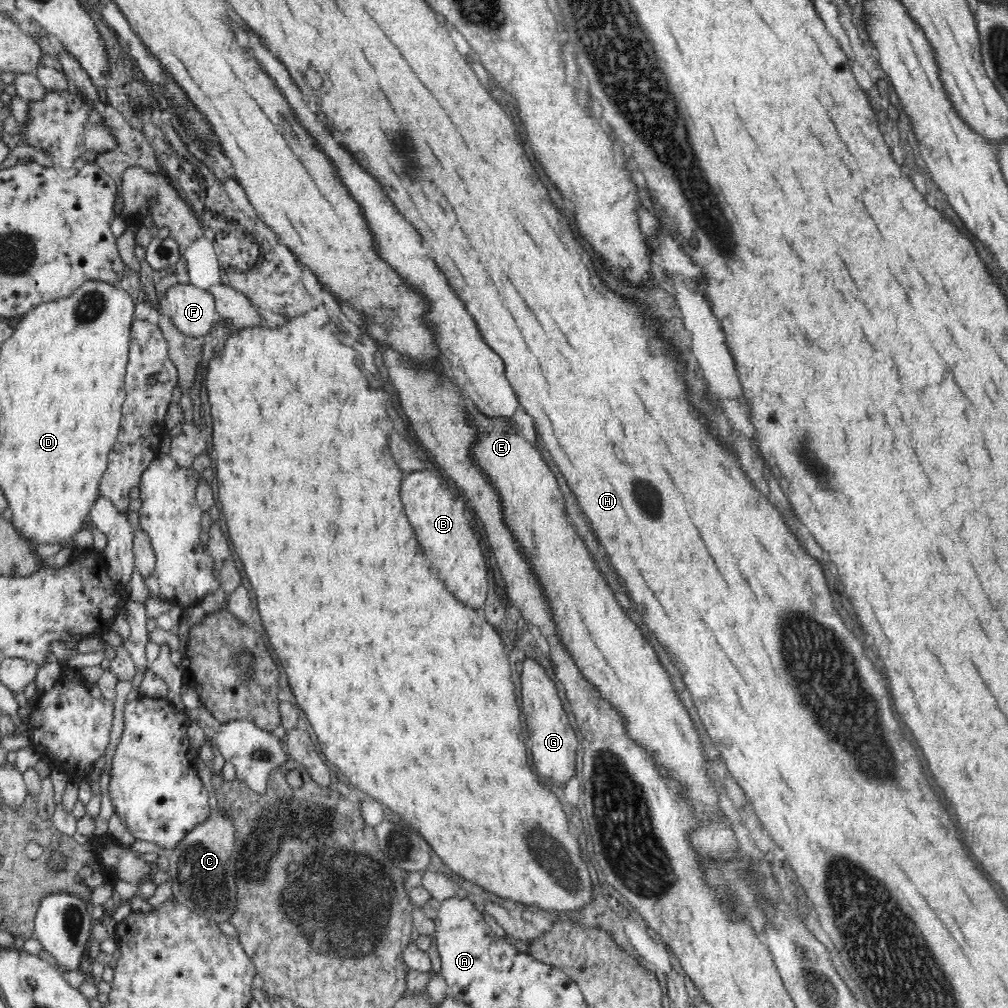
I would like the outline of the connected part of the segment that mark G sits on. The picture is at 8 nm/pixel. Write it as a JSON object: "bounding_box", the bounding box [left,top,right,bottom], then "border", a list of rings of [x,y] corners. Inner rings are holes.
{"bounding_box":[522,657,578,786],"border":[[[526,657],[522,662],[522,712],[527,732],[530,732],[530,752],[534,756],[534,767],[540,776],[550,777],[552,782],[565,786],[576,773],[576,750],[578,740],[568,723],[562,702],[556,693],[554,681],[534,658]]]}

